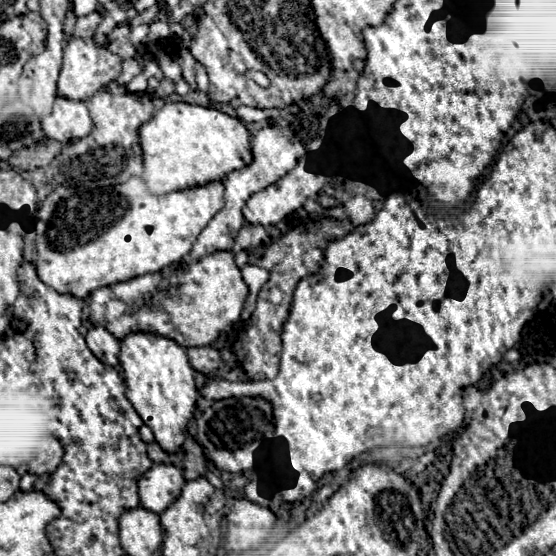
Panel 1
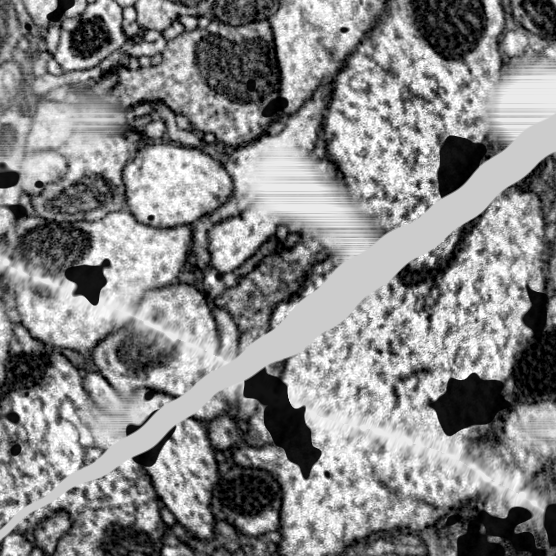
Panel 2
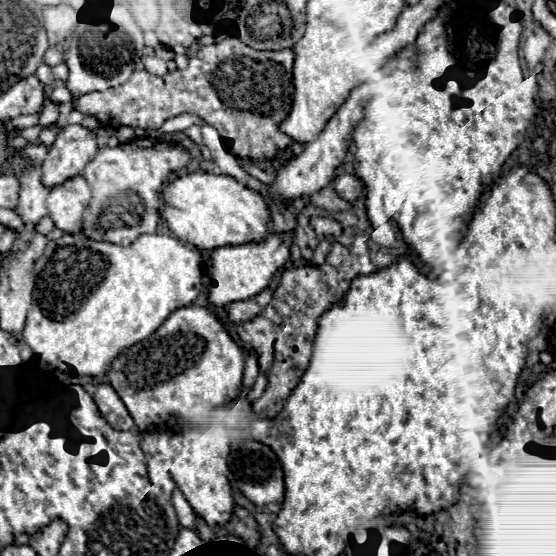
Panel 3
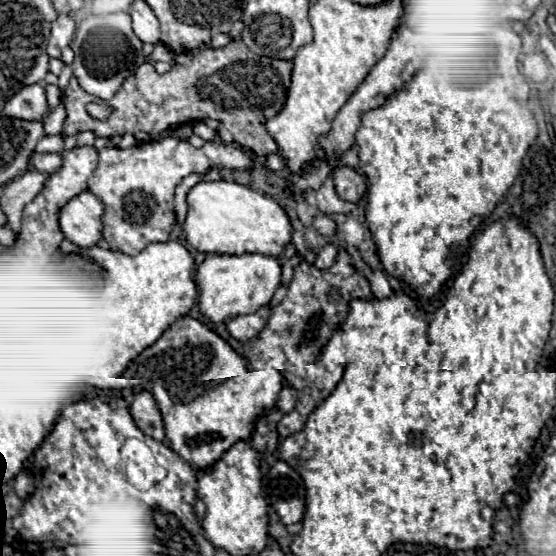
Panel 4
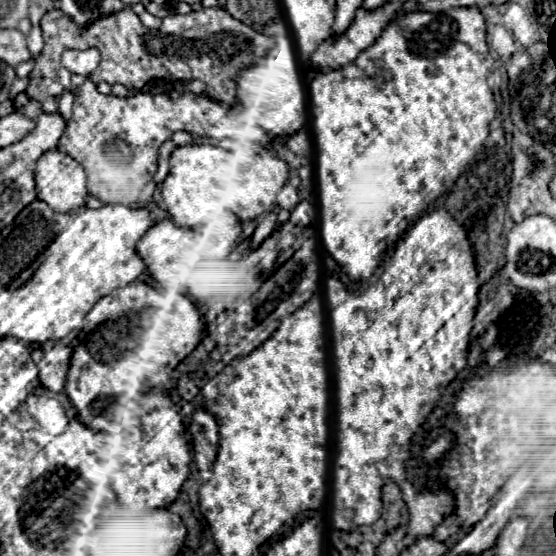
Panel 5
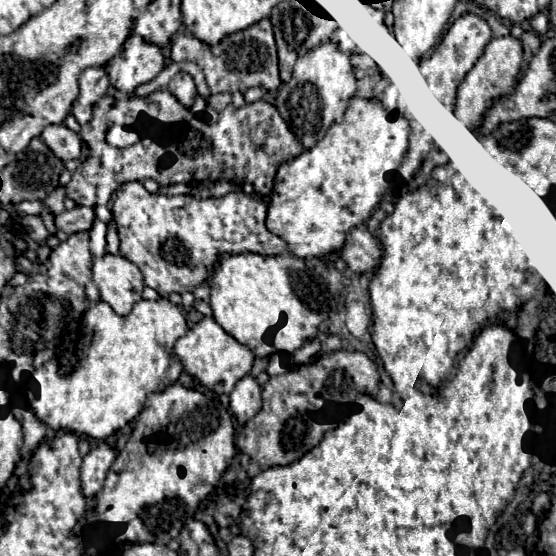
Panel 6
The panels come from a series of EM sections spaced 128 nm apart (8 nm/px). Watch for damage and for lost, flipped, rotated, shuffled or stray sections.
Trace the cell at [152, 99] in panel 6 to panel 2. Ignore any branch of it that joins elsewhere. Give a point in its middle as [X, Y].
[227, 79]

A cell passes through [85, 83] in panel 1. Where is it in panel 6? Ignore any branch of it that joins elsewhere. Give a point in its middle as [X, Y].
[23, 335]

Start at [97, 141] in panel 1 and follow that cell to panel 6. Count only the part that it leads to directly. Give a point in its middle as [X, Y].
[171, 243]

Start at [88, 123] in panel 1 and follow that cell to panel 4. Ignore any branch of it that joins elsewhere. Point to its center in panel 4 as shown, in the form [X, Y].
[81, 220]

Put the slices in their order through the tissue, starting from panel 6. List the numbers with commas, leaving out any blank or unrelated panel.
6, 5, 4, 3, 2, 1

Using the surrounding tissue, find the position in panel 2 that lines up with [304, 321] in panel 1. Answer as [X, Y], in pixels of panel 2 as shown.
[301, 375]

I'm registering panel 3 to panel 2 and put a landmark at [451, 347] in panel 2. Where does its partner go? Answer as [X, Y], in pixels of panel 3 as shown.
[472, 314]

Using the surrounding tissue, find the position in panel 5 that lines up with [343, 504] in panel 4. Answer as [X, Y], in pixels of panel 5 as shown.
[264, 452]

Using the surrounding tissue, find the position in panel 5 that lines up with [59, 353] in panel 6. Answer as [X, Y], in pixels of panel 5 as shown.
[0, 271]

